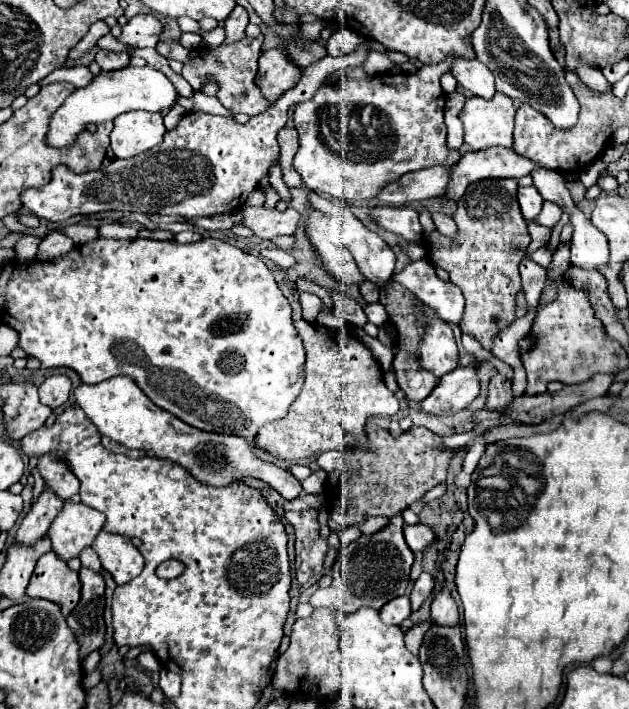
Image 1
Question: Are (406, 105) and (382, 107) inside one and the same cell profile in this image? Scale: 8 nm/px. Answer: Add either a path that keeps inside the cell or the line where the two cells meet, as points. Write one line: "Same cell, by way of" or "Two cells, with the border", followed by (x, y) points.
Same cell, by way of (387, 96)

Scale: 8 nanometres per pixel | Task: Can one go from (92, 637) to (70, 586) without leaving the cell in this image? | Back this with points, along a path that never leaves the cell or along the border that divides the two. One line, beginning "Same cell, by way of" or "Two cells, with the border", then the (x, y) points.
Two cells, with the border (66, 617), (68, 617), (72, 613), (72, 610), (78, 605), (78, 602), (81, 598), (81, 582), (79, 579), (79, 572)

